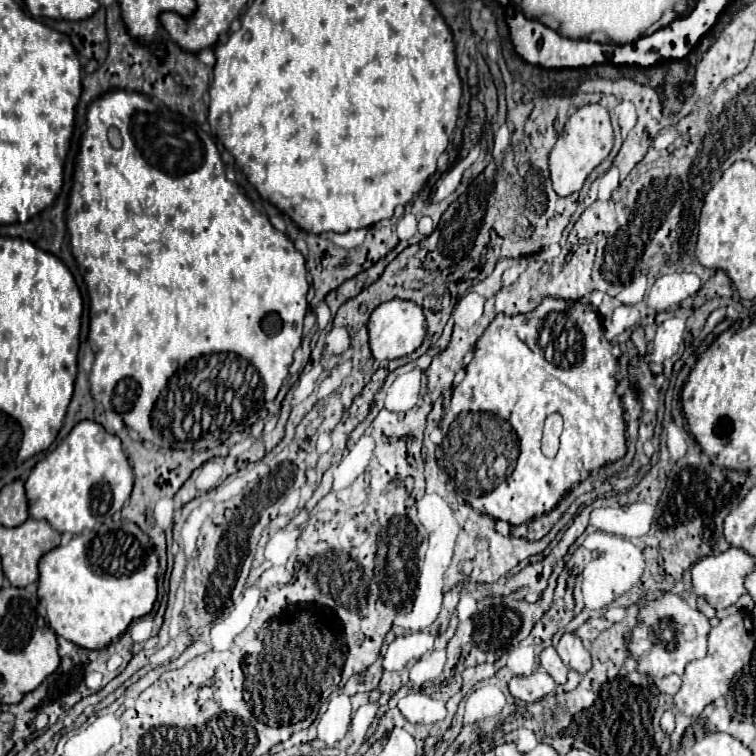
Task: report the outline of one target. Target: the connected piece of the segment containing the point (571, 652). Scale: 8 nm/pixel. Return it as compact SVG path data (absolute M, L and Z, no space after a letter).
M563 634L561 640L559 640L559 644L557 644L557 652L559 652L561 660L571 670L577 670L579 674L585 674L591 668L591 656L583 648L581 640L575 634Z

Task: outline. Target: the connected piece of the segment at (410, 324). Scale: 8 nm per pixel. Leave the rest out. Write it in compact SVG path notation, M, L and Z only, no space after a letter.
M389 300L379 304L369 322L367 322L367 330L369 330L369 346L371 346L371 354L375 360L393 360L393 358L401 358L411 354L413 350L417 350L425 338L425 316L421 306L417 306L415 302L409 300Z

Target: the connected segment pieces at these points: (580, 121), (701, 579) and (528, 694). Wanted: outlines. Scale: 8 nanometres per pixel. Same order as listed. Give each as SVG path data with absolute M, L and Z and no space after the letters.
M587 104L579 108L565 124L563 132L559 134L557 144L549 154L549 172L553 180L553 190L559 196L569 196L581 190L585 178L591 174L595 166L599 166L613 148L613 128L609 120L607 108L601 104Z
M729 548L723 554L701 558L699 562L695 562L691 566L691 594L703 596L715 610L727 608L727 606L735 604L737 598L747 592L743 586L743 578L745 578L745 574L749 574L749 570L753 570L753 558L749 558L749 554L745 554L745 550Z
M535 670L531 676L513 676L509 680L509 692L525 702L535 702L555 690L553 678L545 670Z

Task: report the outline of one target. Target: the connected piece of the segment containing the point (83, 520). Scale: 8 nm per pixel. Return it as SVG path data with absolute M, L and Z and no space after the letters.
M93 420L79 422L53 452L49 452L43 460L39 460L33 466L25 482L29 516L35 520L41 518L47 520L57 532L71 532L71 534L81 534L83 530L91 530L97 524L101 524L107 516L119 512L125 500L131 496L131 488L133 488L133 472L123 452L121 440L115 434L109 434L101 424Z

